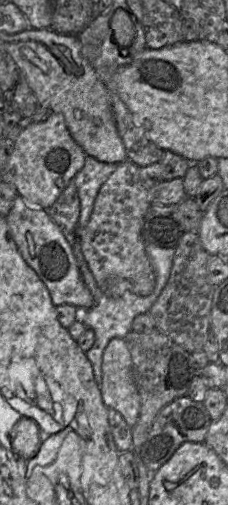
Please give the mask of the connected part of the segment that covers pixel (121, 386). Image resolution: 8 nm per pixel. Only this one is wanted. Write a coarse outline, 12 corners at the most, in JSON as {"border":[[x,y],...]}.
{"border":[[107,344],[101,364],[104,404],[133,427],[140,396],[129,349]]}

